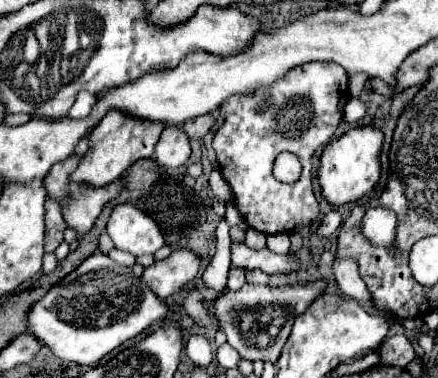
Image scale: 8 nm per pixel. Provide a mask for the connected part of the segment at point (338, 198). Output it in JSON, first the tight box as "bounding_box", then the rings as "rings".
{"bounding_box":[319,125,383,207],"rings":[[[371,125],[353,127],[341,139],[329,143],[321,153],[321,167],[319,167],[319,185],[323,197],[339,207],[345,203],[355,203],[367,193],[375,189],[381,177],[381,145],[383,145],[383,131]]]}

